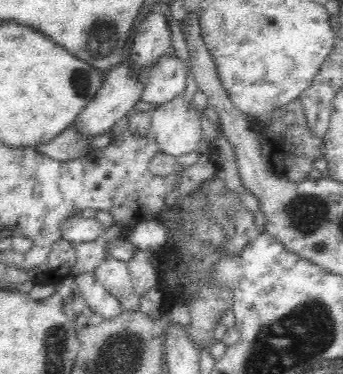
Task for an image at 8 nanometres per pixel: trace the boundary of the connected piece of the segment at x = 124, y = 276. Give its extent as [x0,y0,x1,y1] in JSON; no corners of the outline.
[93,256,139,312]

